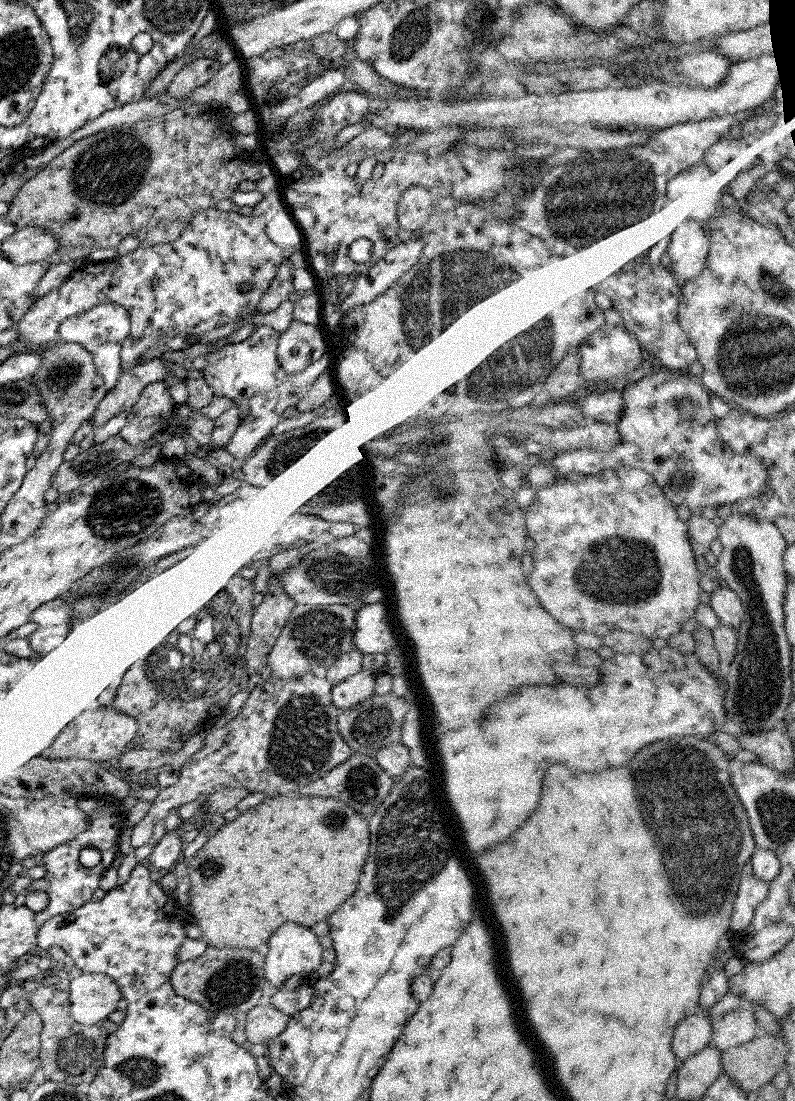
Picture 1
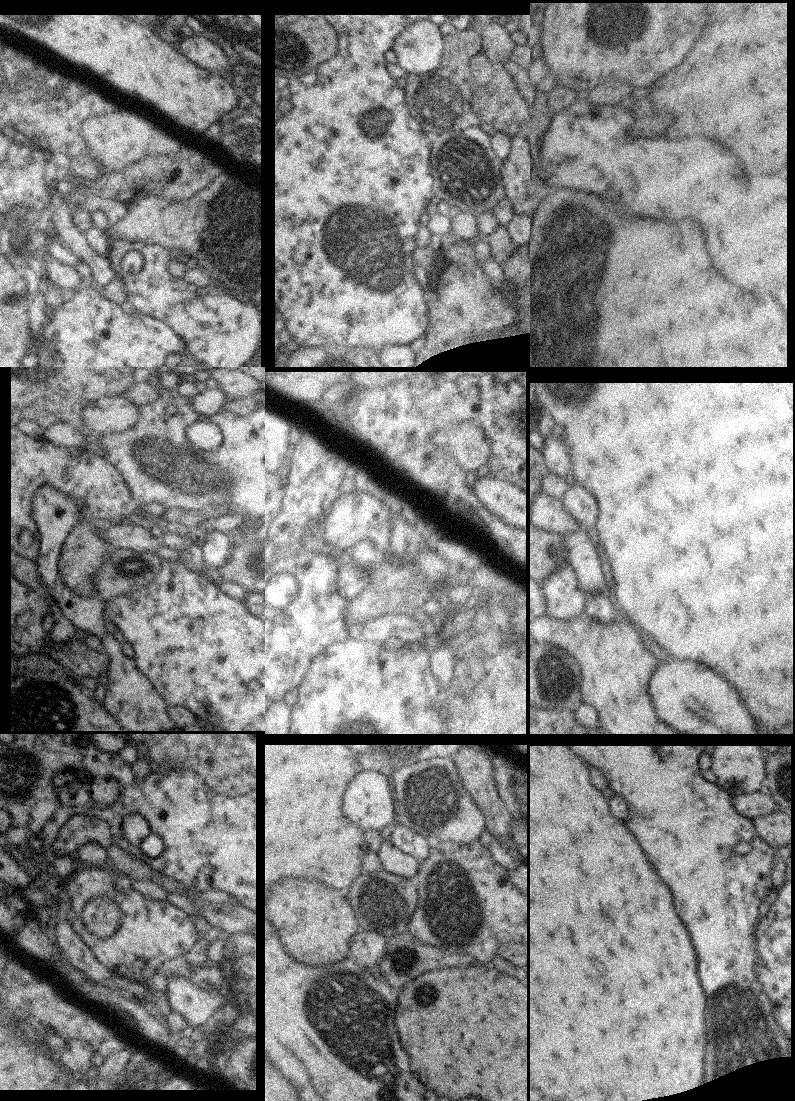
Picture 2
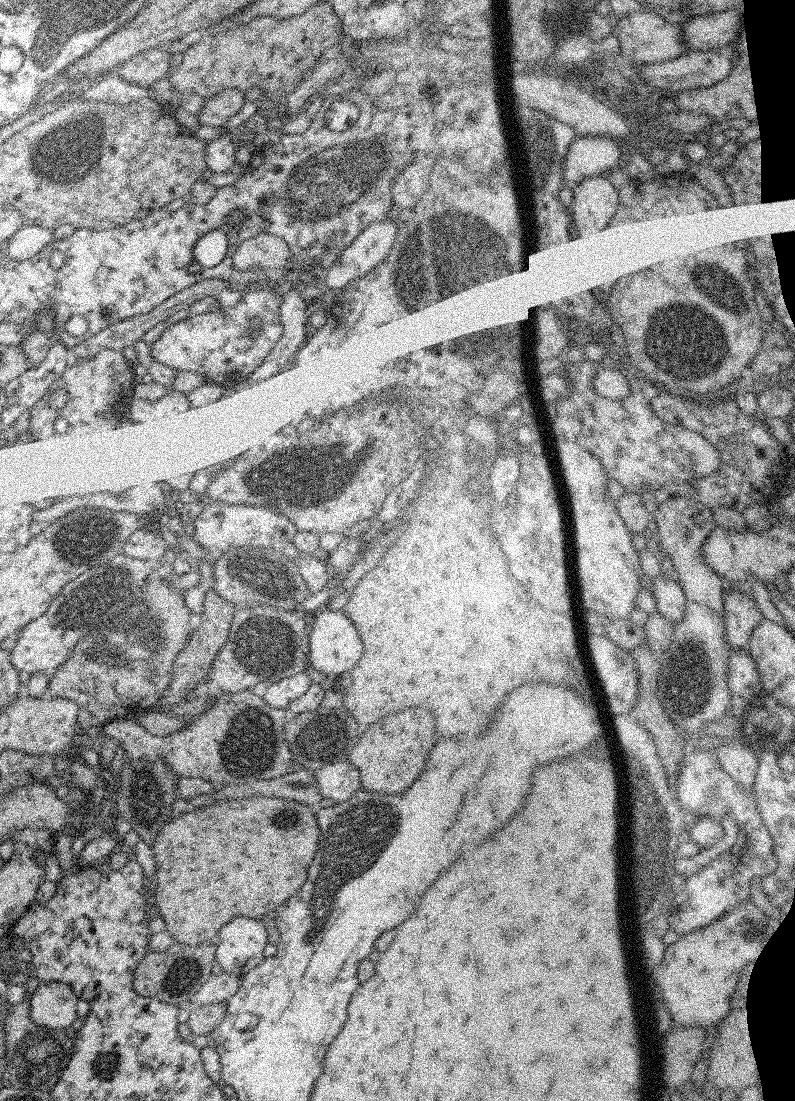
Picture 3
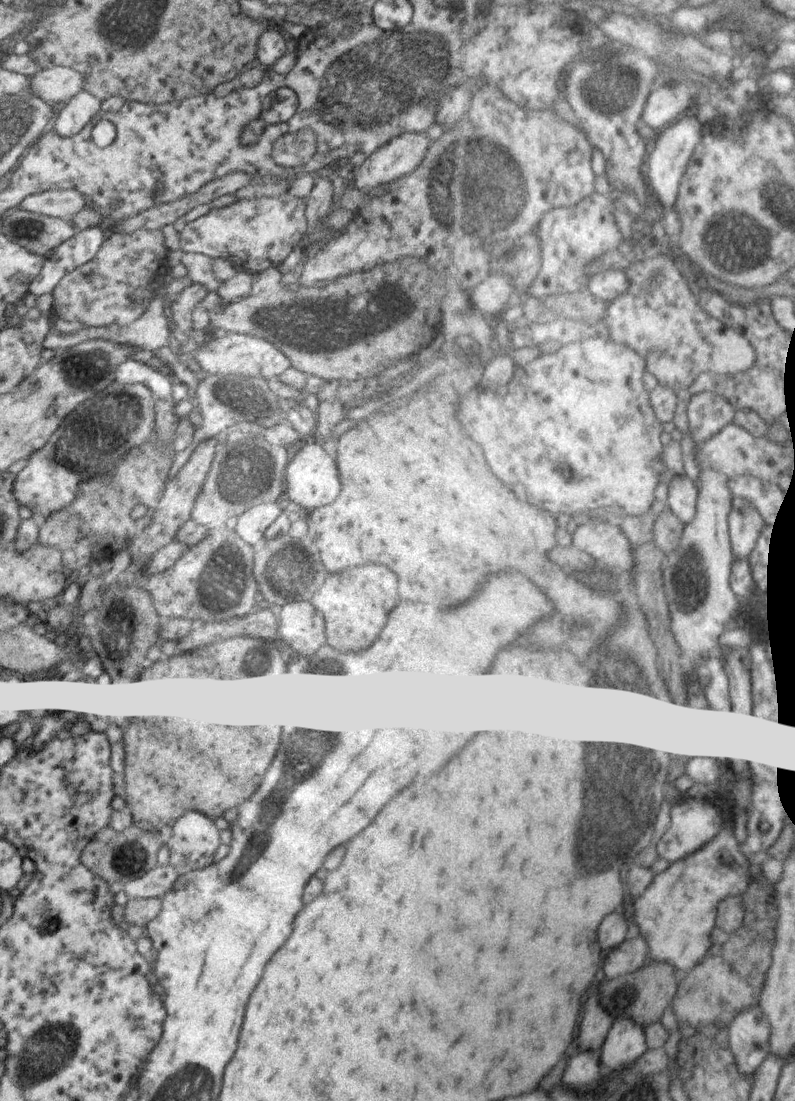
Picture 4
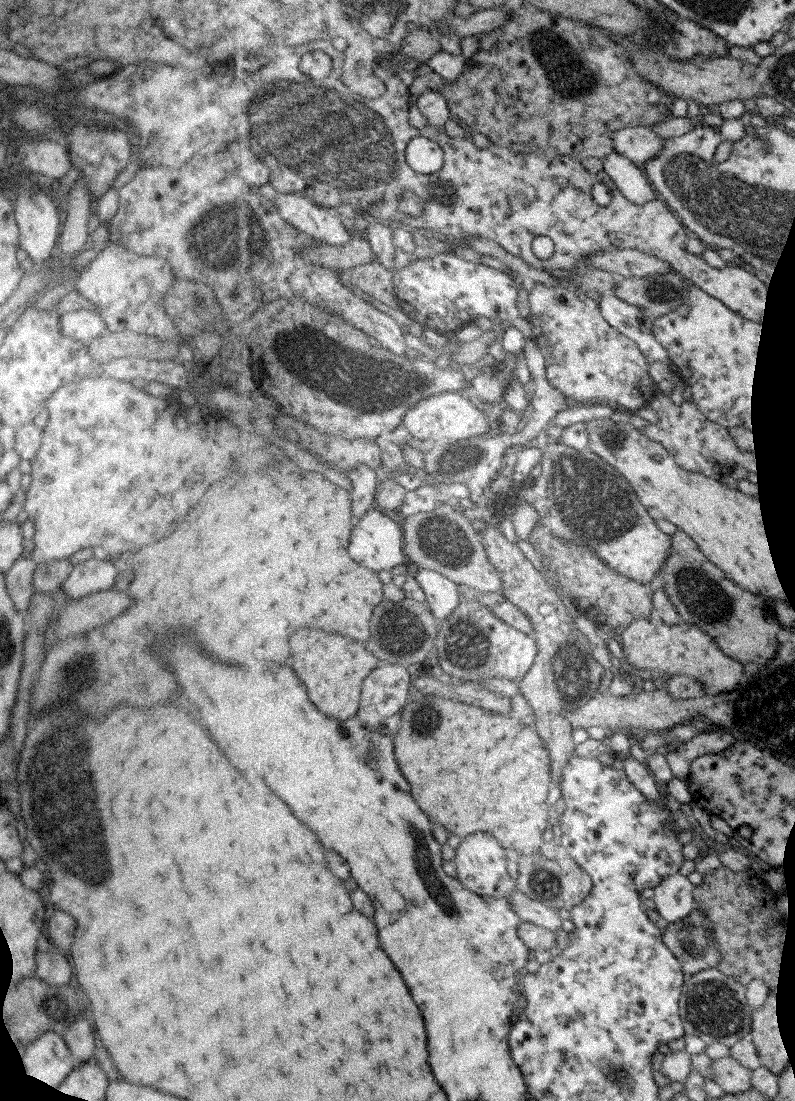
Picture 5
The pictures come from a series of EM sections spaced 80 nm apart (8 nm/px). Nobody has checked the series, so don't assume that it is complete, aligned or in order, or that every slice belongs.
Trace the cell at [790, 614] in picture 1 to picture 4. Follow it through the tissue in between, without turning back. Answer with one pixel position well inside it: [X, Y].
[747, 522]

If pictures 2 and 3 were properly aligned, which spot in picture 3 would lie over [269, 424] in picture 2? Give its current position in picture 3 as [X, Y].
[593, 184]

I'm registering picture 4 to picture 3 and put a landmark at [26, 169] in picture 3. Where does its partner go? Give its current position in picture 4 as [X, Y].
[83, 32]

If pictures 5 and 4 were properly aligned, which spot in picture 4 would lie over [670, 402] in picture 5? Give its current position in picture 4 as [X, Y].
[25, 334]

